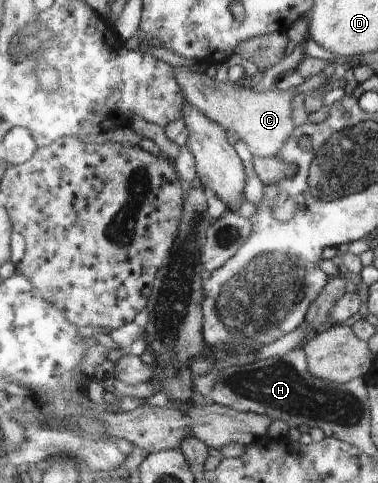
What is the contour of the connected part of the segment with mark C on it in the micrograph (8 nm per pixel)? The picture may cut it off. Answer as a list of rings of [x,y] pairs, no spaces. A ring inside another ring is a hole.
[[[181,66],[175,70],[176,80],[189,105],[222,125],[225,131],[227,129],[237,131],[253,156],[276,157],[295,127],[291,118],[291,99],[296,96],[295,89],[267,90],[267,93],[260,93],[256,91],[255,85],[245,88],[229,80],[218,82],[205,74],[205,71],[197,72],[190,66]]]

